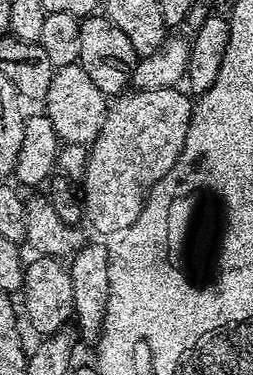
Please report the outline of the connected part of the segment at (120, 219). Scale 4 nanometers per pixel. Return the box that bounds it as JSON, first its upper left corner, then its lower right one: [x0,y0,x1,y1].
[82,90,193,235]

